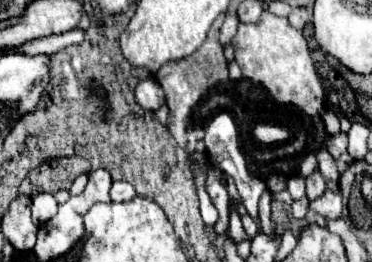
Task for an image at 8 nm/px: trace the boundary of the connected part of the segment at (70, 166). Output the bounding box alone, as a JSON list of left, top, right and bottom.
[18,157,90,197]

